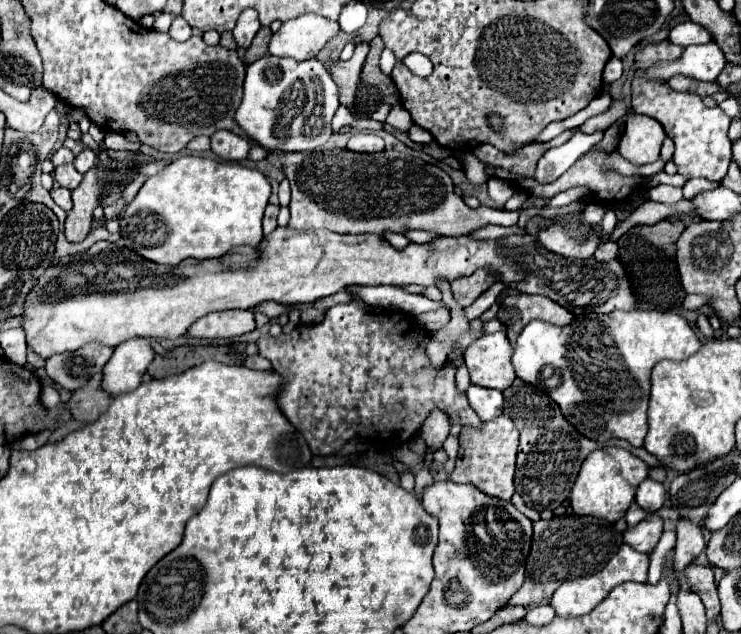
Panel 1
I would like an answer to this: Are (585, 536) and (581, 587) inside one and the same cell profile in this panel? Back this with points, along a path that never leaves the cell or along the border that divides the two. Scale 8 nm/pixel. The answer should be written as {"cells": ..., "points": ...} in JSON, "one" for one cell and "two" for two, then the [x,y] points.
{"cells":"two","points":[[554,592],[566,580],[591,577],[591,575],[598,573],[601,569],[604,569],[604,566],[611,558]]}

